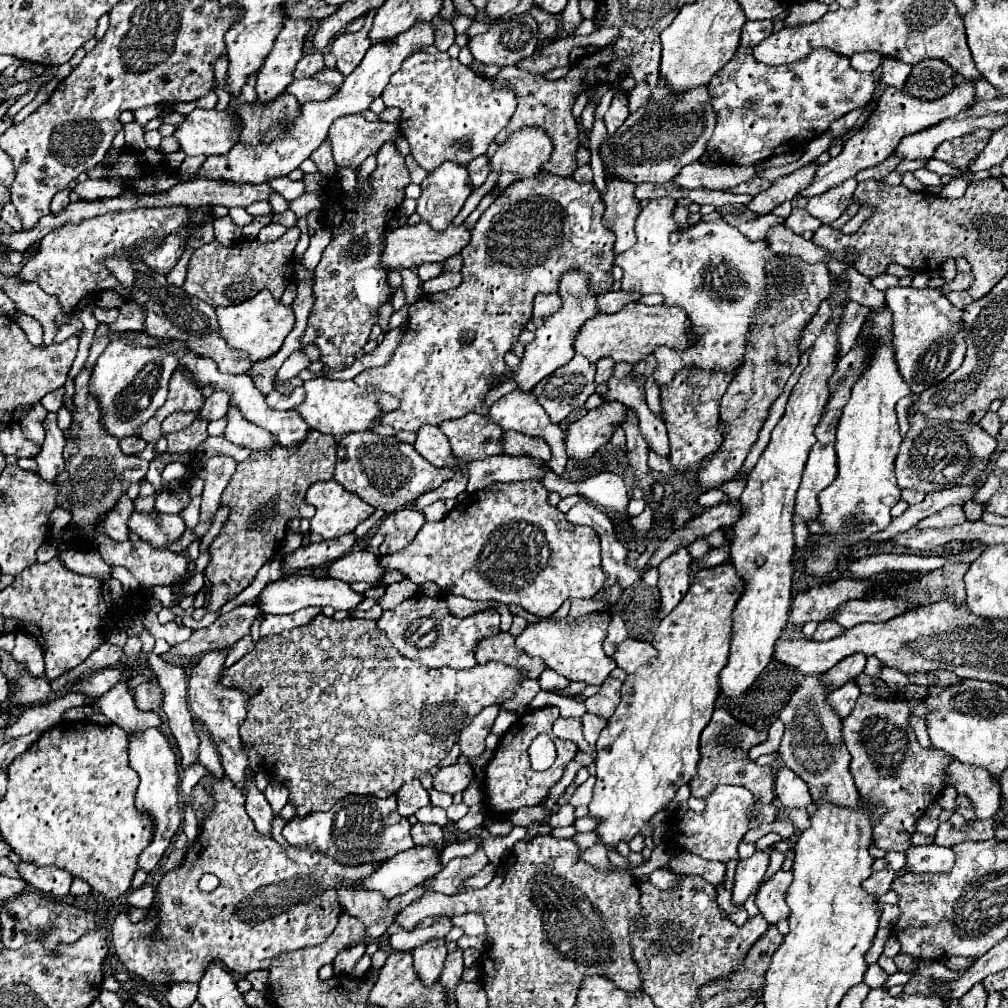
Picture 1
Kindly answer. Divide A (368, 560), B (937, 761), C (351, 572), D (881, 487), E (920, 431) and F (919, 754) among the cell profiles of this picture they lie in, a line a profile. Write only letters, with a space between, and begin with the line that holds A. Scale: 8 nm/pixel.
A C
B F
D
E

